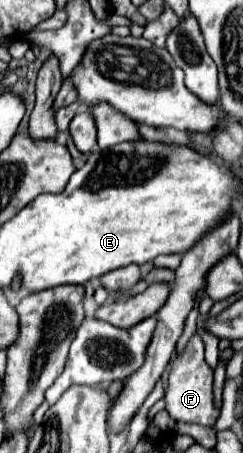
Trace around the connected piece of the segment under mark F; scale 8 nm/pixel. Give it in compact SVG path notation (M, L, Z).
M197 333L189 339L183 353L175 355L171 361L165 401L167 401L165 409L175 421L187 421L187 423L199 423L199 425L213 427L219 417L219 409L213 403L213 369L205 363L203 341Z

